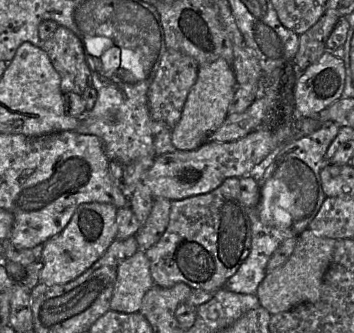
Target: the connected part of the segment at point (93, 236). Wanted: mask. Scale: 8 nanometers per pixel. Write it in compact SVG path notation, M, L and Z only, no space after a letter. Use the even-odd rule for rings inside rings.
M89 202L77 207L69 223L56 236L43 243L39 283L66 284L91 267L116 239L117 208L109 203Z

